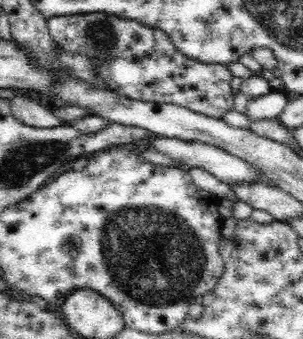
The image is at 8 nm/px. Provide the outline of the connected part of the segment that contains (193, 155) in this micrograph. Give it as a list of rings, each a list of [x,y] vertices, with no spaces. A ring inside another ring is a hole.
[[[156,136],[145,146],[148,150],[160,152],[170,160],[181,161],[192,168],[208,170],[228,184],[236,181],[256,181],[256,175],[262,174],[245,160],[203,142]]]

